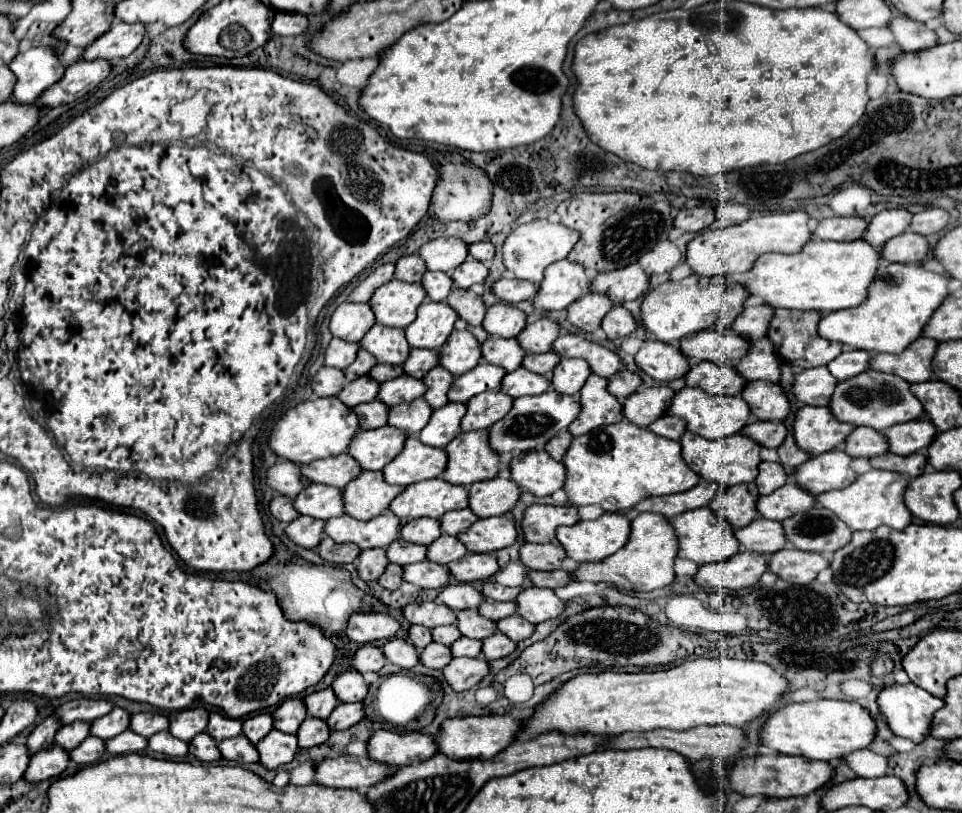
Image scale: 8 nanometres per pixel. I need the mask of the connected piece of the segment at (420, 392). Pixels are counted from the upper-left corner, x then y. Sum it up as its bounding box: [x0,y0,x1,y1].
[378,375,428,407]

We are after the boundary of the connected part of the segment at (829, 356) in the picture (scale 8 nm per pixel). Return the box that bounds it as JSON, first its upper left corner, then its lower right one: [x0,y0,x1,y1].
[768,309,844,371]

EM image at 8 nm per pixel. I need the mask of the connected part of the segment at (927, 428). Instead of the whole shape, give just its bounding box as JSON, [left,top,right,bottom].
[886,415,938,455]

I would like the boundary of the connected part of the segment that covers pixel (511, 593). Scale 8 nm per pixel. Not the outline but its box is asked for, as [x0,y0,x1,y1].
[480,581,522,601]

